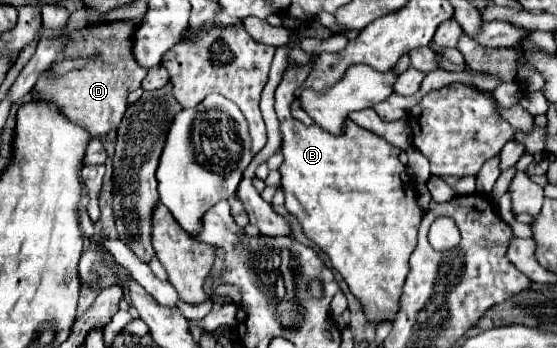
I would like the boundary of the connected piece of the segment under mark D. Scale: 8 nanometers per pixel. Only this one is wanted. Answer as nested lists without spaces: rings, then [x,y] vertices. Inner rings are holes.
[[[140,18],[102,24],[98,28],[90,28],[84,32],[76,30],[72,34],[72,42],[68,44],[62,56],[74,58],[74,56],[96,54],[98,58],[88,62],[82,70],[72,70],[58,78],[52,78],[46,72],[42,72],[34,90],[46,102],[54,102],[60,108],[64,108],[64,114],[76,124],[84,126],[90,132],[90,136],[100,138],[108,134],[110,130],[118,128],[124,112],[128,110],[128,94],[134,88],[140,88],[146,76],[146,70],[136,64],[136,60],[132,58],[132,50],[130,50],[130,38],[138,22]]]

